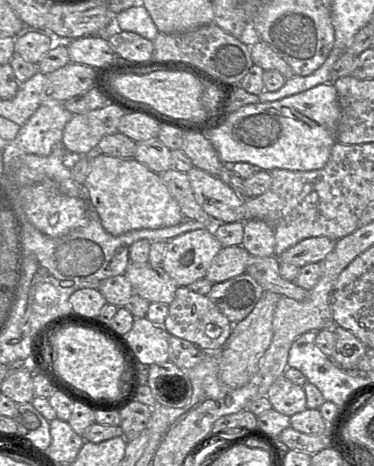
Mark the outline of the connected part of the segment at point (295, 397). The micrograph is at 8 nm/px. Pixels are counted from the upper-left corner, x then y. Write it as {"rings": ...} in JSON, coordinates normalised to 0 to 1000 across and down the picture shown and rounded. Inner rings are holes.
{"rings":[[[757,807],[722,828],[711,852],[730,880],[770,895],[818,878],[818,850],[810,830]]]}

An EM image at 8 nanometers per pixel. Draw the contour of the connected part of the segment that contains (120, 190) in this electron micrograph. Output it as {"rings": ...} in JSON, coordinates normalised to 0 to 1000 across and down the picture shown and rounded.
{"rings":[[[259,326],[238,335],[241,363],[222,395],[222,406],[238,442],[257,453],[275,489],[289,500],[318,506],[356,494],[468,485],[492,472],[473,431],[428,384],[425,373],[358,339],[310,339]]]}

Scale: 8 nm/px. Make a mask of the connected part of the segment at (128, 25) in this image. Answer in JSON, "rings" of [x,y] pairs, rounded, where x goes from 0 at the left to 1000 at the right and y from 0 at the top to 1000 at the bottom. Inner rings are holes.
{"rings":[[[377,6],[305,32],[302,52],[310,64],[358,69],[404,88],[425,71],[396,21]]]}

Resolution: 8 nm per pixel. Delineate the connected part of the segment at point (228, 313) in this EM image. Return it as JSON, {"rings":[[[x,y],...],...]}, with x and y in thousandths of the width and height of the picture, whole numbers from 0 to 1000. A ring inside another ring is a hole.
{"rings":[[[650,586],[572,609],[553,637],[626,697],[663,678],[703,629],[695,609],[660,586]]]}

